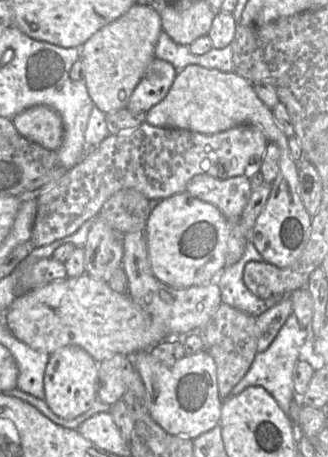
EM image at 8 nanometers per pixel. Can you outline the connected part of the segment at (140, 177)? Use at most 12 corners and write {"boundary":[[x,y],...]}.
{"boundary":[[152,126],[109,134],[37,198],[34,247],[75,233],[124,189],[251,178],[268,139]]}

